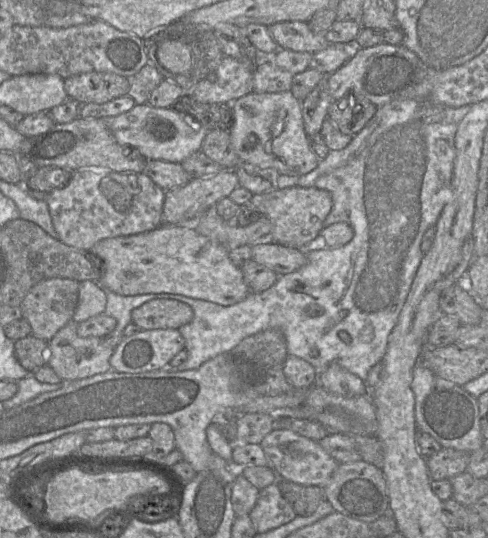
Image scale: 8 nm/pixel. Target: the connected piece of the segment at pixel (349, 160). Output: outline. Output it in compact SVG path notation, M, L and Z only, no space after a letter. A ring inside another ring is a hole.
M413 98L397 99L388 102L378 109L372 119L366 126L355 136L352 141L341 150L330 150L329 154L320 160L318 166L311 172L299 177L283 177L283 184L286 186L298 185L300 187L315 187L328 191L333 200L333 207L329 215L324 221L324 227L337 222L346 222L354 230L354 237L347 244L337 248L324 248L324 249L306 249L307 263L300 269L285 275L280 275L276 283L269 289L259 292L250 293L242 301L231 305L223 306L210 301L190 298L179 294L159 293L159 294L142 294L132 296L122 296L114 293L113 291L104 288L107 295L105 315L115 318L116 327L113 332L122 334L125 327L132 323L131 312L133 309L141 306L145 302L153 299L170 299L177 300L189 305L193 310L193 320L178 328L179 332L185 340L185 348L188 352L188 359L185 363L171 367L169 364L165 368L169 371L187 371L200 367L203 363L215 358L223 353L231 353L231 351L246 337L251 336L257 332L268 328L280 329L287 343L287 352L289 355L294 355L309 362L316 370L317 375L323 372L325 368L331 363L337 363L349 372L357 375L360 379L365 381L369 370L372 366L382 361L388 343L389 335L391 334L394 326L396 325L402 308L405 304L407 296L410 292L413 280L423 258L423 251L421 250L421 242L425 232L432 226L435 226L443 208L450 201L453 195L452 190L452 176L453 168L456 157L455 137L458 125L463 118L470 111L472 105L464 105L461 107L450 107L441 104L435 104L426 100L417 100Z

